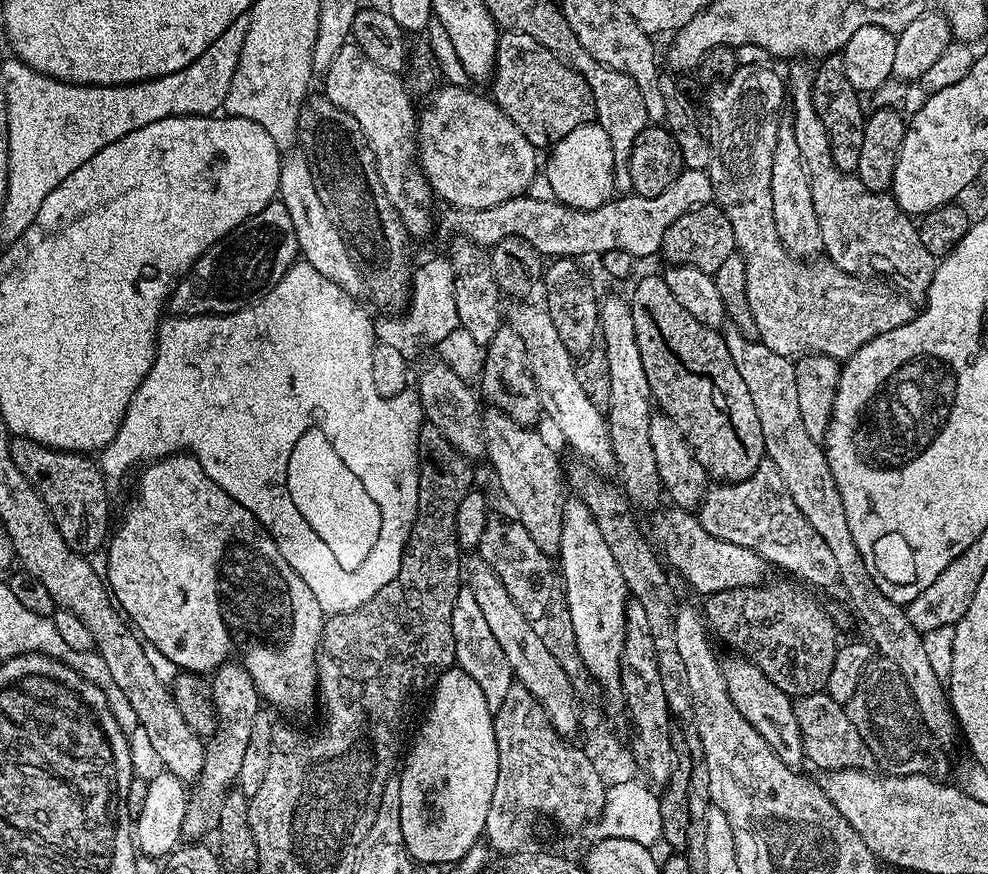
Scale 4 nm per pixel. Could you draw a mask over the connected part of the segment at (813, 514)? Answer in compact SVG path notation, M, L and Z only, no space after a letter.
M734 326L725 327L722 335L730 350L730 358L734 358L734 366L738 366L738 374L742 374L742 382L746 382L746 390L750 390L750 398L754 398L754 410L758 410L767 459L778 466L778 474L782 474L782 482L786 482L786 490L790 490L790 498L794 498L794 503L798 510L802 510L806 522L810 522L810 526L818 530L822 542L830 546L840 575L839 587L844 588L853 610L860 615L860 620L868 631L867 639L879 655L881 652L892 663L891 667L906 682L920 720L928 727L929 734L936 741L945 742L944 740L958 732L956 714L952 710L952 703L948 701L945 681L940 680L930 666L922 633L914 630L907 611L901 605L882 594L858 550L858 542L854 542L854 534L850 534L850 522L846 522L846 506L842 506L842 494L838 494L834 474L830 474L821 441L810 438L810 434L806 434L806 425L802 422L798 407L795 363L787 356L774 354L770 346L759 340L746 338Z

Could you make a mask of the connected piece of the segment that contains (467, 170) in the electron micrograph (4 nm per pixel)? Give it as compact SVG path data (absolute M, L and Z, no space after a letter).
M448 84L437 87L431 93L428 105L425 106L424 112L419 113L418 116L418 163L420 169L423 170L428 184L431 186L433 193L437 197L440 196L444 200L449 200L454 207L460 208L456 210L475 210L477 208L489 208L490 206L498 206L498 202L506 202L515 196L523 196L528 191L530 182L536 175L538 175L538 168L536 168L536 156L538 156L538 149L530 143L526 138L526 134L522 134L522 130L518 130L518 126L514 126L514 122L510 122L510 118L506 118L506 114L496 105L496 101L489 98L487 95L479 96L476 92L471 92L468 88L459 88L456 84Z

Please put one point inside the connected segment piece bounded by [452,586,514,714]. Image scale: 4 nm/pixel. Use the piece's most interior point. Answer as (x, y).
(477, 652)

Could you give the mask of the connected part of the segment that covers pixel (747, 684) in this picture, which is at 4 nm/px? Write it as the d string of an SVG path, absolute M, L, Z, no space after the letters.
M730 655L732 656L723 657L720 669L726 678L726 690L734 702L734 706L738 706L738 714L742 714L742 718L746 718L746 722L750 722L750 726L754 726L754 730L758 730L758 734L762 734L762 738L766 738L766 742L774 750L774 754L778 754L778 758L782 758L782 762L786 762L786 766L799 769L800 763L803 765L806 757L804 739L798 726L793 697L778 690L778 686L774 686L774 682L770 682L770 678L766 678L766 674L762 674L760 667L747 656Z

